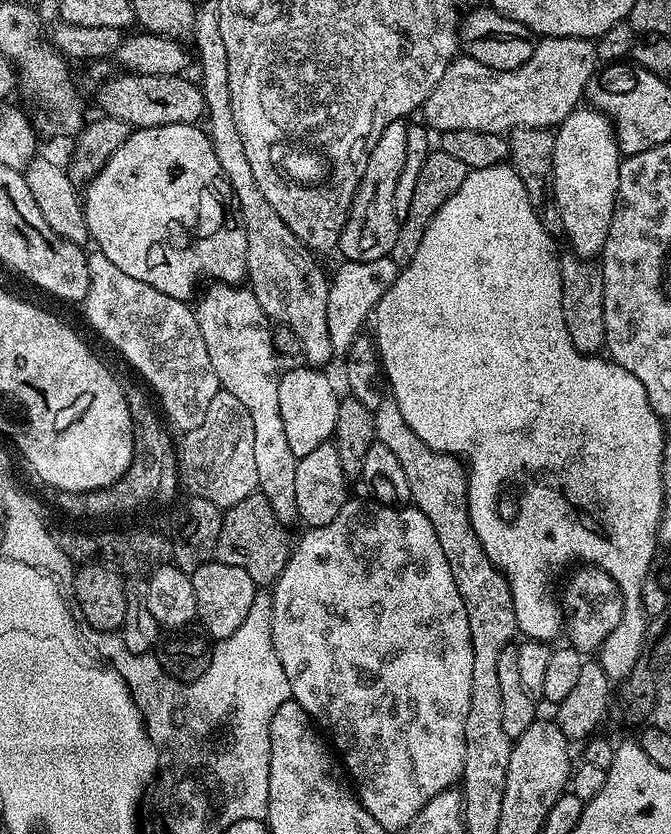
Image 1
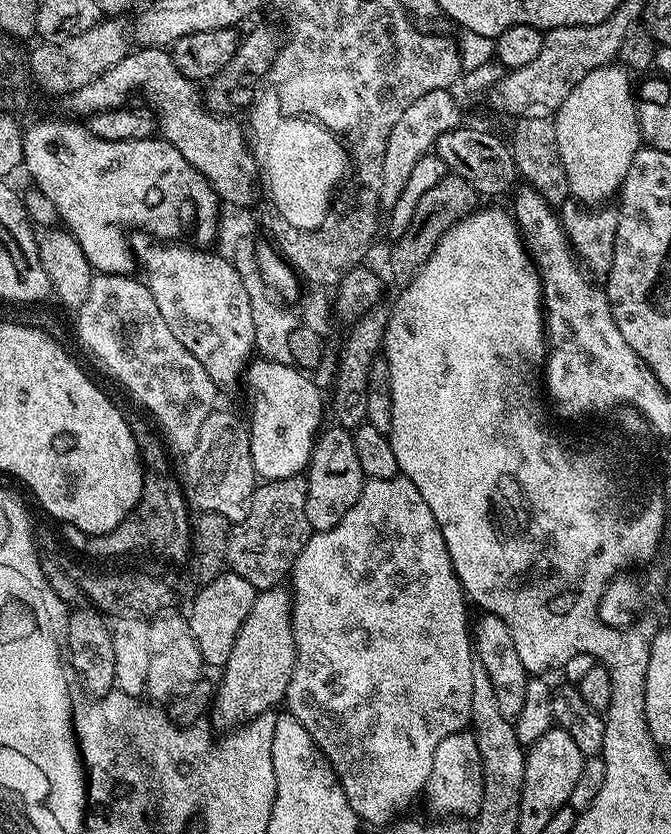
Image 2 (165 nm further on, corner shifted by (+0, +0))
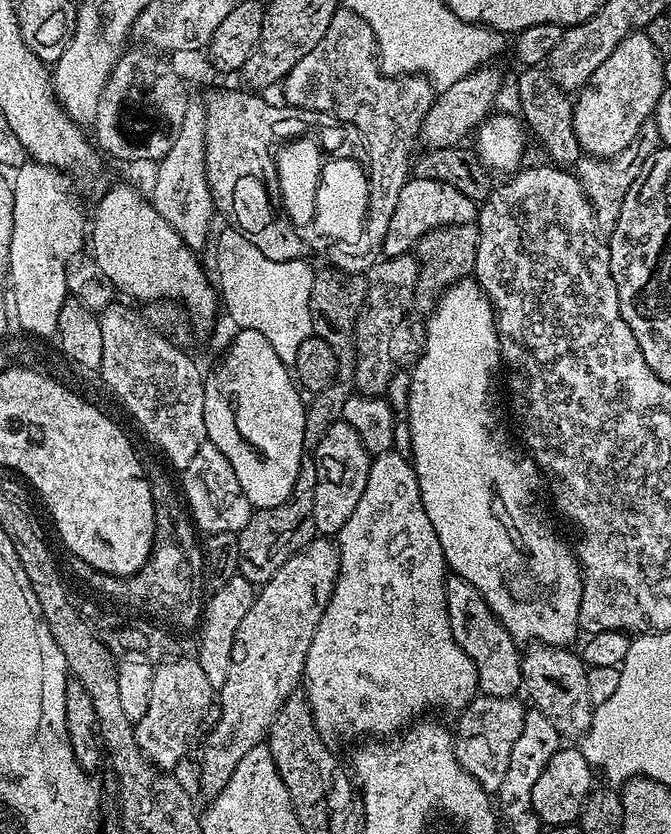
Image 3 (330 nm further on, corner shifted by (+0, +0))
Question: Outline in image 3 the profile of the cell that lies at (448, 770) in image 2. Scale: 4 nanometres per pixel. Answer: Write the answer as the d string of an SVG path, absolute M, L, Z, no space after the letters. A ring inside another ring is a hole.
M478 694L458 714L457 720L460 721L454 727L458 762L490 794L499 793L506 770L510 770L510 754L518 742L518 734L522 734L526 704L521 700L516 696L494 698Z

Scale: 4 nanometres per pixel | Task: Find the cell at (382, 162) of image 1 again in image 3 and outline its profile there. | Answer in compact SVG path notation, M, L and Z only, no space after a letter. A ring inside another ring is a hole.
M481 66L474 69L470 74L466 74L466 78L458 78L454 86L443 89L433 99L430 110L420 127L419 139L425 149L455 148L461 142L467 141L464 139L467 136L469 139L470 133L489 119L493 111L492 103L500 92L500 72L492 67L496 66Z

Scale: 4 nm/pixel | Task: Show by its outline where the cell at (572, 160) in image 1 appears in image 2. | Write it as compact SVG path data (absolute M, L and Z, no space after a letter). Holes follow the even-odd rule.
M619 63L607 64L605 68L590 70L582 82L578 82L566 94L566 102L554 113L558 154L562 162L564 177L568 183L568 191L582 204L600 206L619 193L622 182L626 178L626 170L630 170L630 162L634 162L634 154L642 147L640 123L636 113L637 97L634 95L633 77L627 68Z

